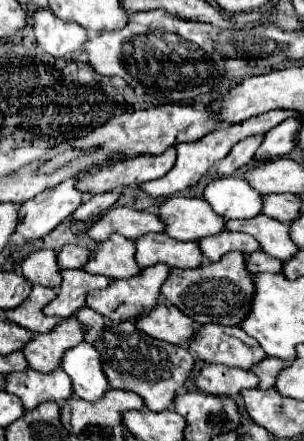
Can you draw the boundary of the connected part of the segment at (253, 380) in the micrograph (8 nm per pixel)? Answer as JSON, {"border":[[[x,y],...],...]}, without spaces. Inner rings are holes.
{"border":[[[207,364],[195,378],[195,384],[199,390],[213,396],[237,396],[245,388],[257,388],[259,378],[251,370]]]}

